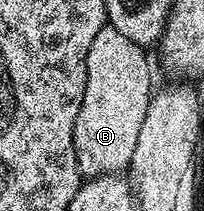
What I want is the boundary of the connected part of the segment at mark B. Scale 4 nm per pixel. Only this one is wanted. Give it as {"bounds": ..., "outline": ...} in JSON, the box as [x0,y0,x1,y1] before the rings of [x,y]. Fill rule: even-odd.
{"bounds":[73,24,153,178],"outline":[[[109,24],[93,36],[85,60],[85,96],[73,132],[80,175],[97,178],[101,174],[119,174],[130,167],[137,135],[153,93],[147,54],[144,47],[133,44],[129,36],[121,36],[121,32]]]}

